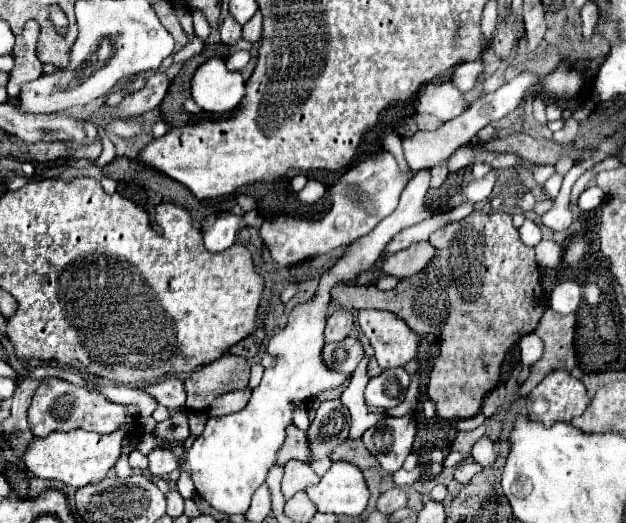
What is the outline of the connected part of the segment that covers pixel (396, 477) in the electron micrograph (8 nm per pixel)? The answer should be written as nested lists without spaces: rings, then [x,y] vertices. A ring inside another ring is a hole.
[[[418,464],[413,470],[406,471],[400,468],[393,474],[393,480],[397,486],[408,486],[418,482],[423,476],[423,469]]]

